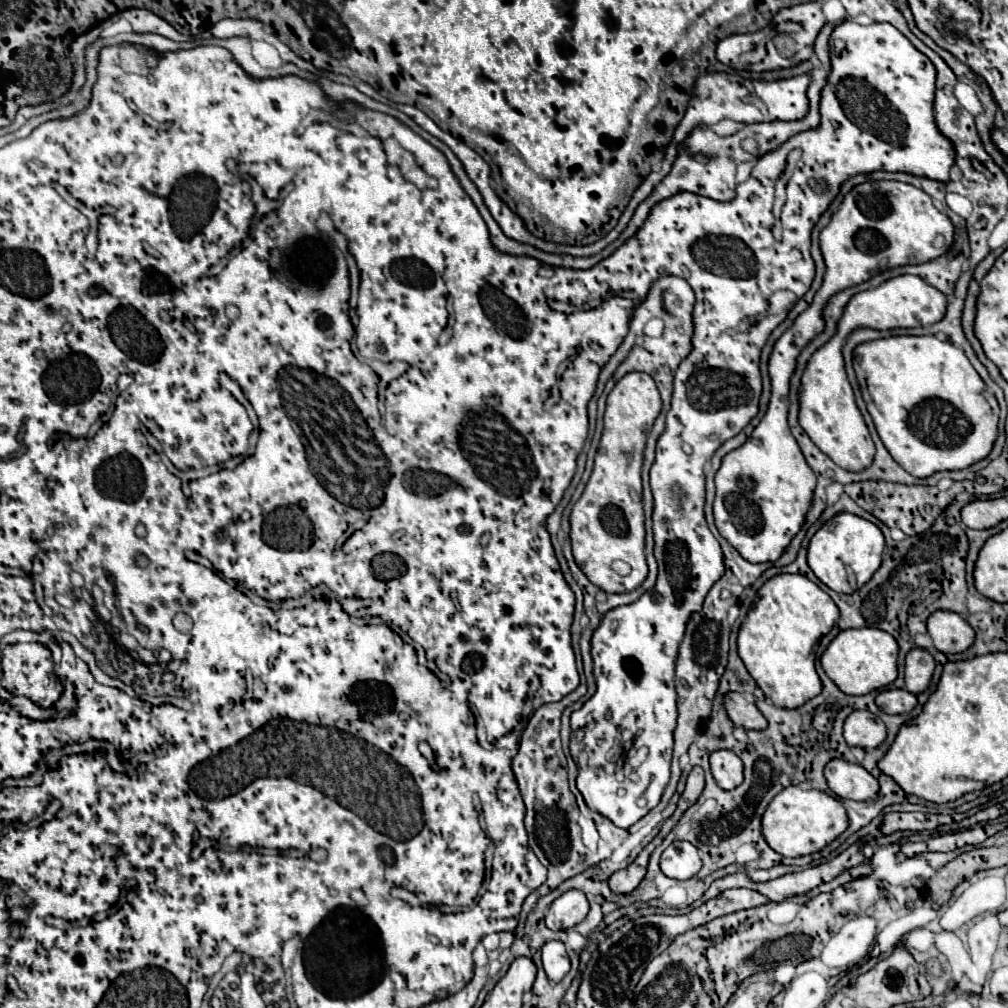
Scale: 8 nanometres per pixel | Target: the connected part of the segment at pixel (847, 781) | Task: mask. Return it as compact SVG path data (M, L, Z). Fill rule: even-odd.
M830 760L826 764L824 776L830 790L840 798L864 802L864 800L874 798L880 790L878 780L870 772L846 760Z

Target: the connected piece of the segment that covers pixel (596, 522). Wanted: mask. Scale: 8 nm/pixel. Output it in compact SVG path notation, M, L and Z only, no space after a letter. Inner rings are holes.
M630 372L616 382L606 400L604 432L594 460L592 476L584 494L574 504L570 514L570 540L574 560L592 584L604 592L630 592L638 588L646 576L648 566L644 558L644 506L642 506L642 462L648 432L662 410L660 392L652 376L644 372ZM624 560L632 566L630 576L612 572L612 562Z

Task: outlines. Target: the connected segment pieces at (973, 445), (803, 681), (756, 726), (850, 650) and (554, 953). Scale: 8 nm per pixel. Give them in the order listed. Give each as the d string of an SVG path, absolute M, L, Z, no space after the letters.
M894 336L860 344L854 350L854 358L862 398L876 424L878 436L906 472L928 478L942 470L964 470L990 454L998 436L1000 408L994 394L986 392L984 380L962 348L956 348L952 342L942 342L936 336Z
M800 574L770 578L756 596L740 634L738 654L758 688L780 708L798 708L818 696L822 682L814 668L812 648L838 620L838 606L812 580Z
M728 692L724 696L724 706L726 706L730 720L736 726L742 726L746 730L764 730L768 726L766 718L756 708L756 704L738 692Z
M860 628L860 630L846 630L840 632L822 656L822 668L834 684L854 696L870 694L892 684L898 676L898 642L878 628Z
M546 942L542 948L542 964L548 980L560 982L570 970L570 958L562 942Z

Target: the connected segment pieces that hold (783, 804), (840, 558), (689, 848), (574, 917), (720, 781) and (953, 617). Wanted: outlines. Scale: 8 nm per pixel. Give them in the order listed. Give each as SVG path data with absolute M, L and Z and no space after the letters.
M788 786L780 794L776 794L762 816L762 834L766 842L772 850L788 858L800 858L806 854L820 852L846 828L848 816L840 800L820 790L806 790L800 786Z
M842 512L828 520L812 536L808 546L808 566L828 588L832 588L834 592L850 594L862 588L862 584L866 584L880 568L884 546L884 534L876 524L860 516Z
M682 840L672 842L662 852L660 868L668 878L676 878L676 880L692 878L702 868L698 848L694 848L694 844L690 844L690 842L682 842Z
M568 890L552 902L546 914L546 926L550 930L568 930L580 924L588 914L588 900L580 890Z
M716 750L710 754L710 768L716 784L722 790L732 790L742 784L742 760L732 750Z
M934 612L928 618L928 634L934 640L934 646L944 654L958 654L974 644L972 626L956 612Z

